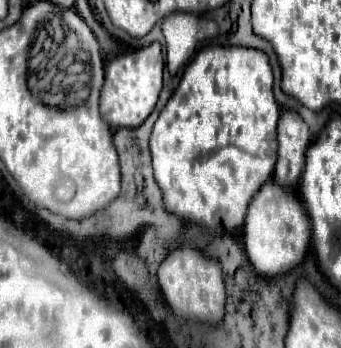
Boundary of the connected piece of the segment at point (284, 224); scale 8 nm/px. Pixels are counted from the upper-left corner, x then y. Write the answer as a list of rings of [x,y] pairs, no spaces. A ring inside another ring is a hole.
[[[269,180],[265,186],[261,186],[261,190],[257,192],[257,196],[253,196],[247,208],[243,224],[245,250],[255,270],[271,278],[295,268],[303,260],[309,248],[309,240],[311,240],[309,216],[299,196],[289,188],[281,188],[281,184],[277,184],[275,180]]]

